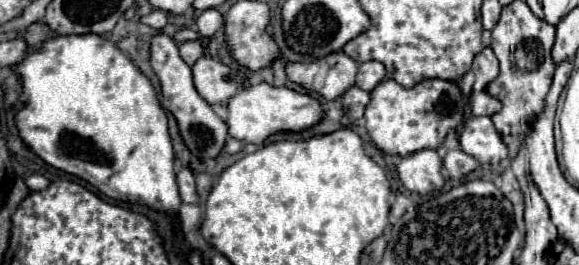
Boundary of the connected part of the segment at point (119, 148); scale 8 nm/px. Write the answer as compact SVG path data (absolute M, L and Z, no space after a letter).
M101 35L53 37L47 39L17 67L27 93L27 105L17 113L21 139L49 165L77 175L115 201L149 205L171 217L179 215L181 199L175 181L175 155L167 131L167 117L161 109L151 81L133 65L117 45Z

